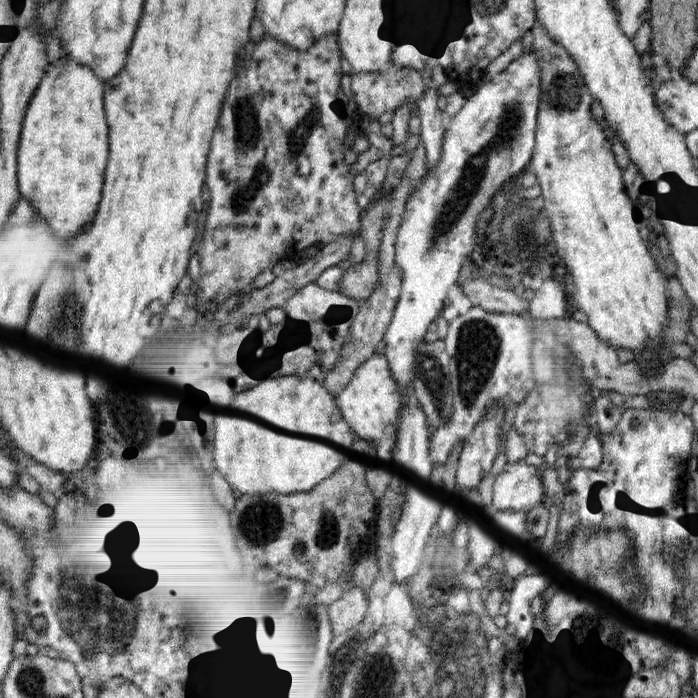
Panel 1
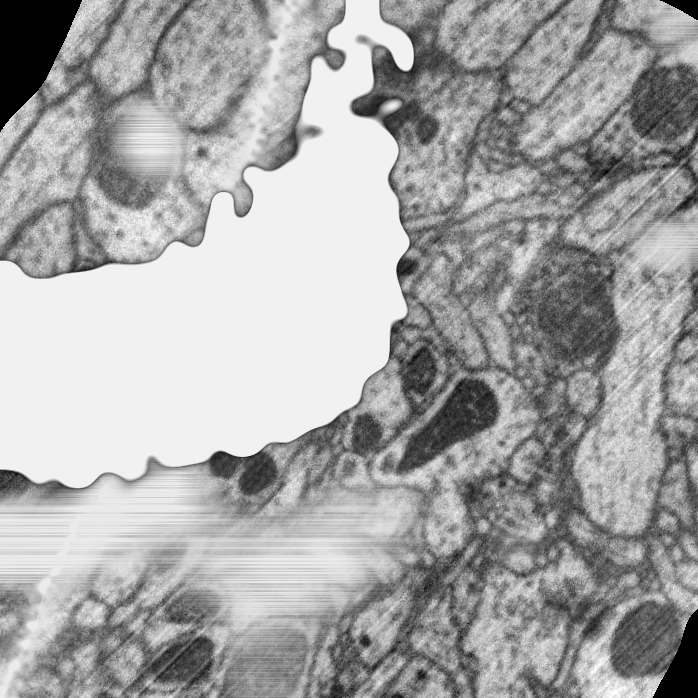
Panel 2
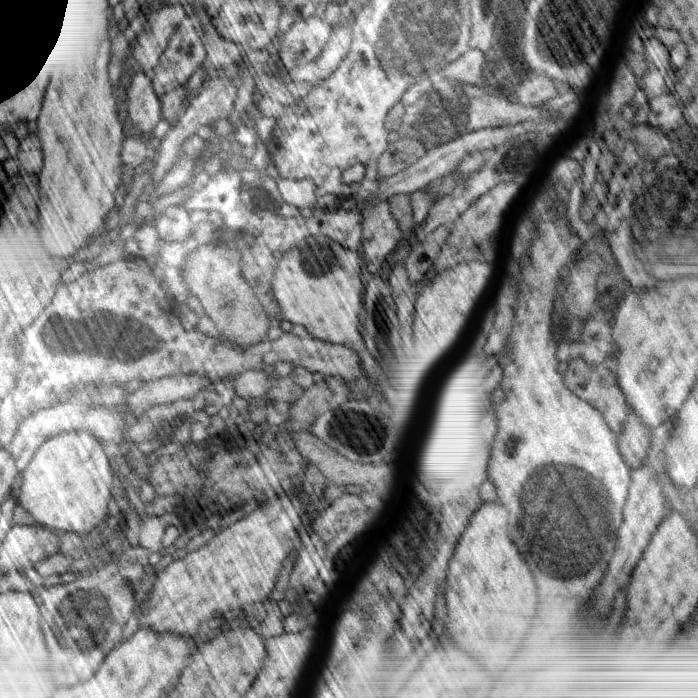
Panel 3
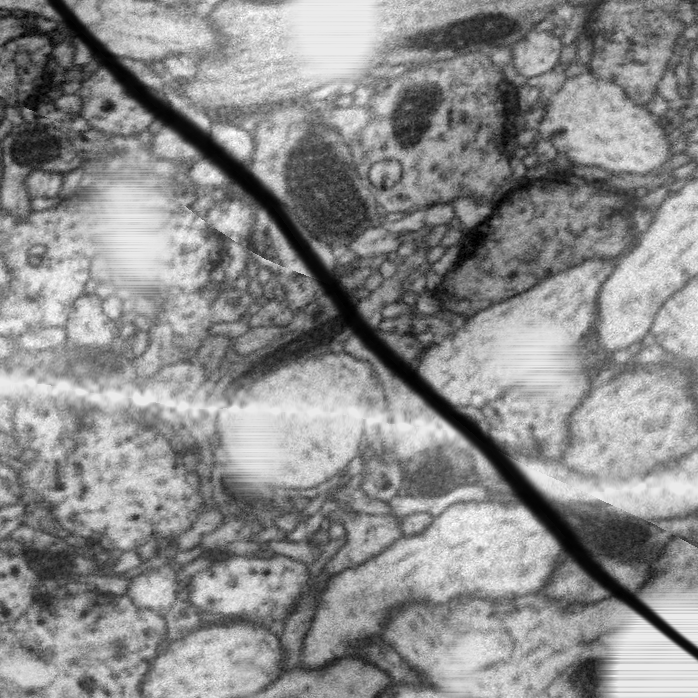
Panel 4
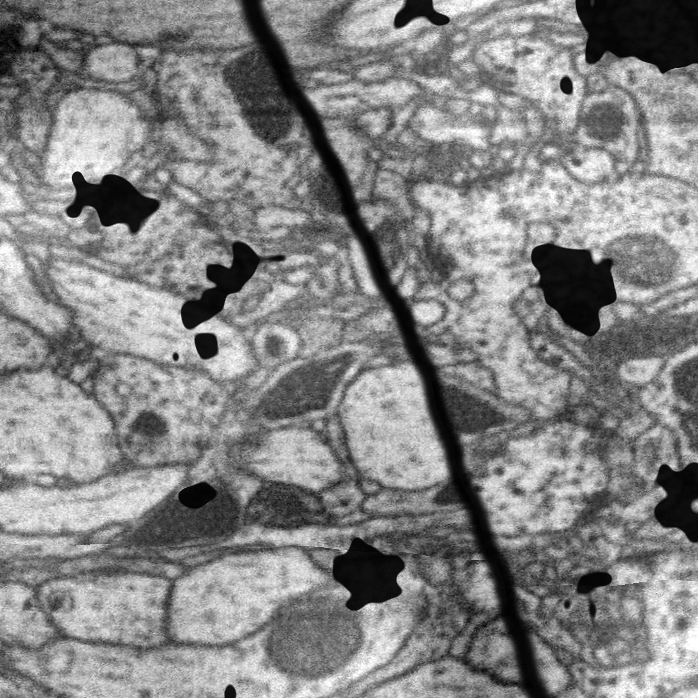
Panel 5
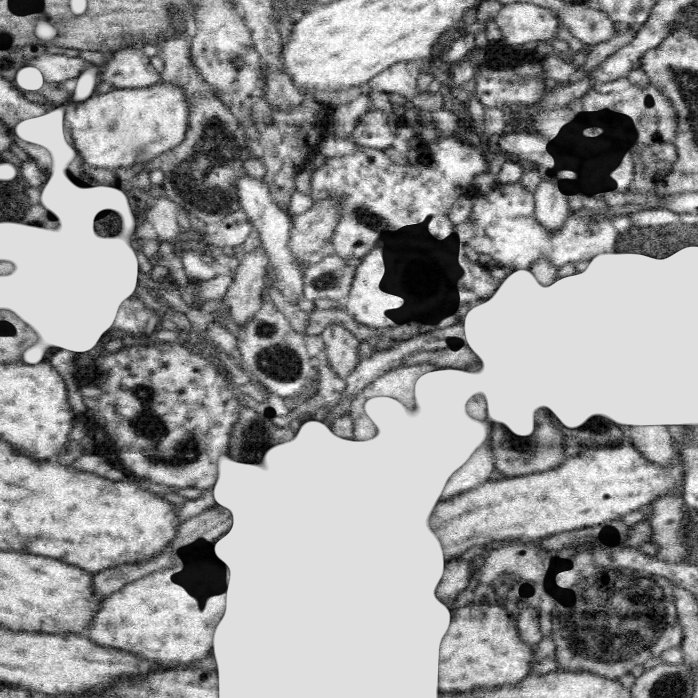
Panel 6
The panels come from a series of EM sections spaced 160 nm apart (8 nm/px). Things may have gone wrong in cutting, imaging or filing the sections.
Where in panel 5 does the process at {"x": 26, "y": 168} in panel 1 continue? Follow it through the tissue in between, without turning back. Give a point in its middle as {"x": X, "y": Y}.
{"x": 217, "y": 603}

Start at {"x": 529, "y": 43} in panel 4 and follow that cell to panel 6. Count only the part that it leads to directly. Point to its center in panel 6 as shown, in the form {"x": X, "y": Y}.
{"x": 51, "y": 68}

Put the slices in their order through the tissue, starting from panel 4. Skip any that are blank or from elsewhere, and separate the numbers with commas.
4, 5, 3, 6, 2, 1

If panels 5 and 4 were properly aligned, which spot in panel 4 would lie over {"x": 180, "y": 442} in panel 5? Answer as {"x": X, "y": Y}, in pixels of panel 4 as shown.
{"x": 529, "y": 447}

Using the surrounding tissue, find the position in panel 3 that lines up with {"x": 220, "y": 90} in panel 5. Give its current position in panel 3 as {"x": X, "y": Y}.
{"x": 77, "y": 371}

